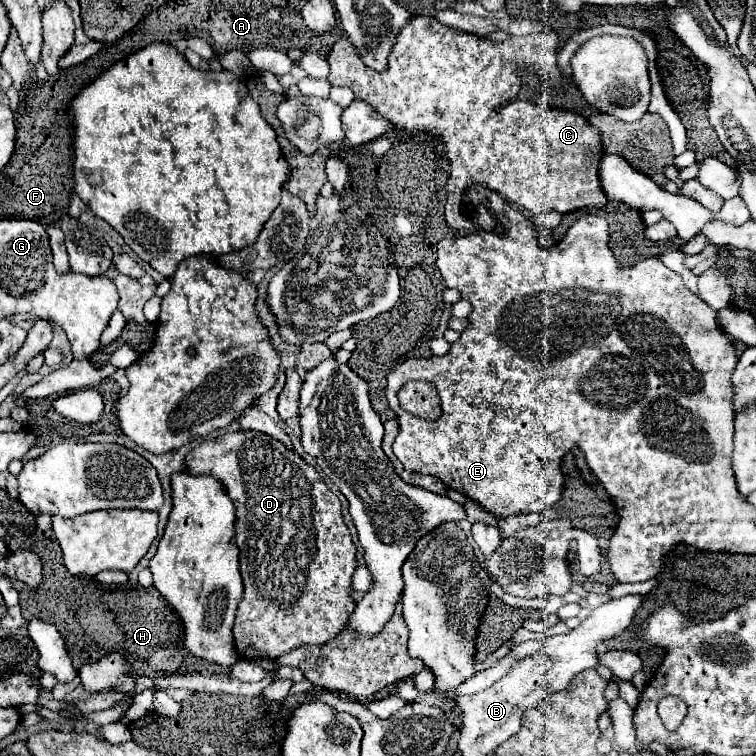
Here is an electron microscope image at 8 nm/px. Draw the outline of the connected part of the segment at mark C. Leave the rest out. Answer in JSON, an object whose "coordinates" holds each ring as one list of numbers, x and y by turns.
{"coordinates":[[411,16,393,42,389,68,385,72,377,72,365,66,359,50,343,38,335,42,327,54,331,68,327,80,331,86,351,88,355,98,371,104,395,128,405,132,429,132,431,136,437,136,441,144,445,144,449,158,449,178,445,184,445,220,453,230,469,230,473,228,473,220,465,214,465,198,467,194,475,196,477,190,481,190,477,186,501,194,509,204,525,208,531,214,543,214,551,210,567,214,579,208,603,208,607,204,607,196,599,180,599,162,603,158,601,130,573,110,541,108,517,98,524,85,521,74,529,68,539,72,539,80,547,80,551,86,561,84,561,72,557,68,558,44,557,34,549,31,537,32,535,40,533,36,521,36,509,38,505,42,493,42,479,34,463,30,459,32,455,28,443,26,435,18]]}

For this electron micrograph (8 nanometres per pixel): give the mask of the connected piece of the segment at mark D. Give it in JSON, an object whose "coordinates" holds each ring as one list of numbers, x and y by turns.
{"coordinates":[[239,430,239,432,229,432,229,434,223,434,219,436,217,440,209,440,209,442,203,442,199,448,191,450,187,456,185,456,185,470,191,474,191,476,213,476,215,480,223,482,233,506,237,508,237,522,235,522,235,542,241,550,241,576,243,576,243,584,245,584,245,592,243,592,243,598,239,602,239,608,237,608,237,620,235,620,235,626,233,626,233,638,235,638,235,648,237,648,237,654,241,660,255,660,255,658,269,658,269,660,277,660,279,656,303,646,303,644,327,644,329,640,333,640,341,630,343,626,347,624,349,616,353,614,353,610,357,608,357,600,353,596,353,586,351,586,351,578,353,578,353,572,357,568,357,548,351,540,351,534,349,534,349,528,345,526,343,522,343,514,341,514,341,502,339,498,329,490,329,486,325,482,321,482,321,476,319,472,309,466,299,454,287,450,281,442,273,440,271,436,265,436,261,432,253,432,253,430]]}

